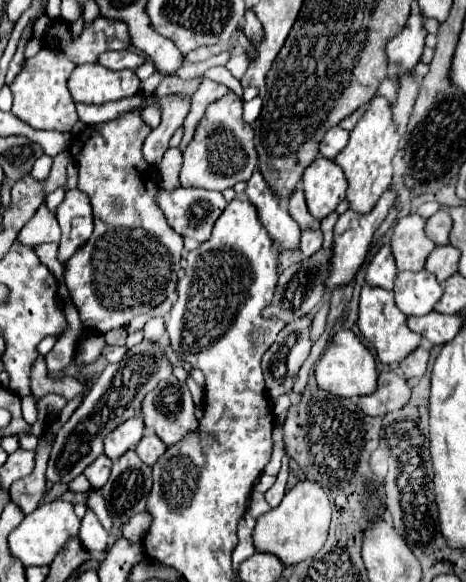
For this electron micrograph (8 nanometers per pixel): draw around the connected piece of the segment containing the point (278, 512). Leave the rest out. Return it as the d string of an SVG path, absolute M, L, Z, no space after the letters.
M305 479L285 493L279 507L257 517L253 543L257 551L275 553L281 559L281 563L295 565L303 559L313 557L323 547L327 539L329 521L331 521L331 503L329 503L327 493L323 493L323 487L315 485L315 481Z

